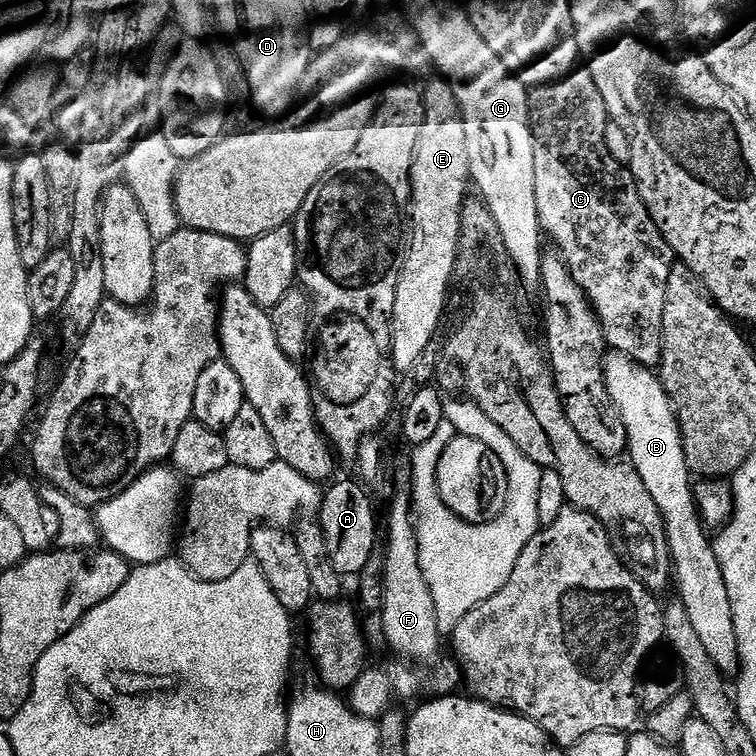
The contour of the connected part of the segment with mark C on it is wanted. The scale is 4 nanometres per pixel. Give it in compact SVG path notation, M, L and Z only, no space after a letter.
M574 70L569 76L557 80L554 84L541 86L531 93L528 105L528 122L532 126L532 137L534 138L534 190L538 198L538 218L543 235L556 243L555 251L566 262L574 282L586 294L591 302L596 317L604 331L604 339L609 349L626 354L632 360L637 360L644 368L655 369L664 356L664 327L662 326L662 314L666 310L666 282L670 282L670 274L674 267L672 248L662 238L658 226L652 220L648 207L640 197L636 188L636 179L632 177L631 171L625 170L620 163L613 158L609 148L609 125L606 102L602 102L602 94L598 94L598 86L594 86L594 78L591 71Z

